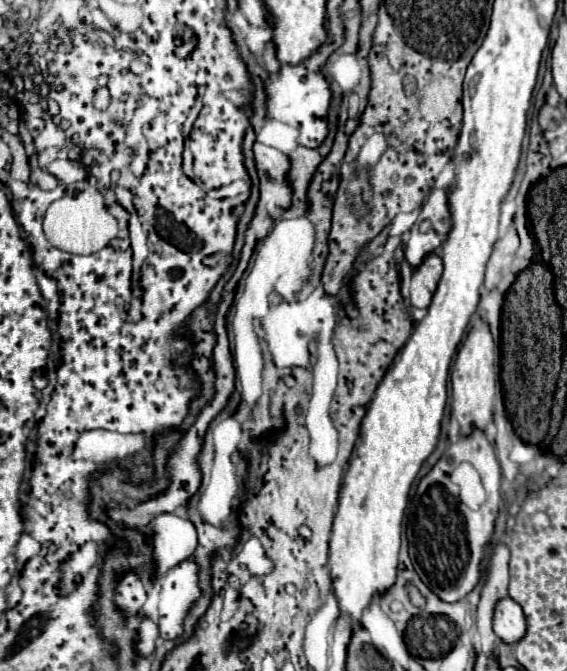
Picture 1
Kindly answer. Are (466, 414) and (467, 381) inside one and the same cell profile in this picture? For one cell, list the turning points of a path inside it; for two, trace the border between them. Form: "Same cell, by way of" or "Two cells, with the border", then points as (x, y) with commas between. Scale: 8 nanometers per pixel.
Same cell, by way of (470, 406)

